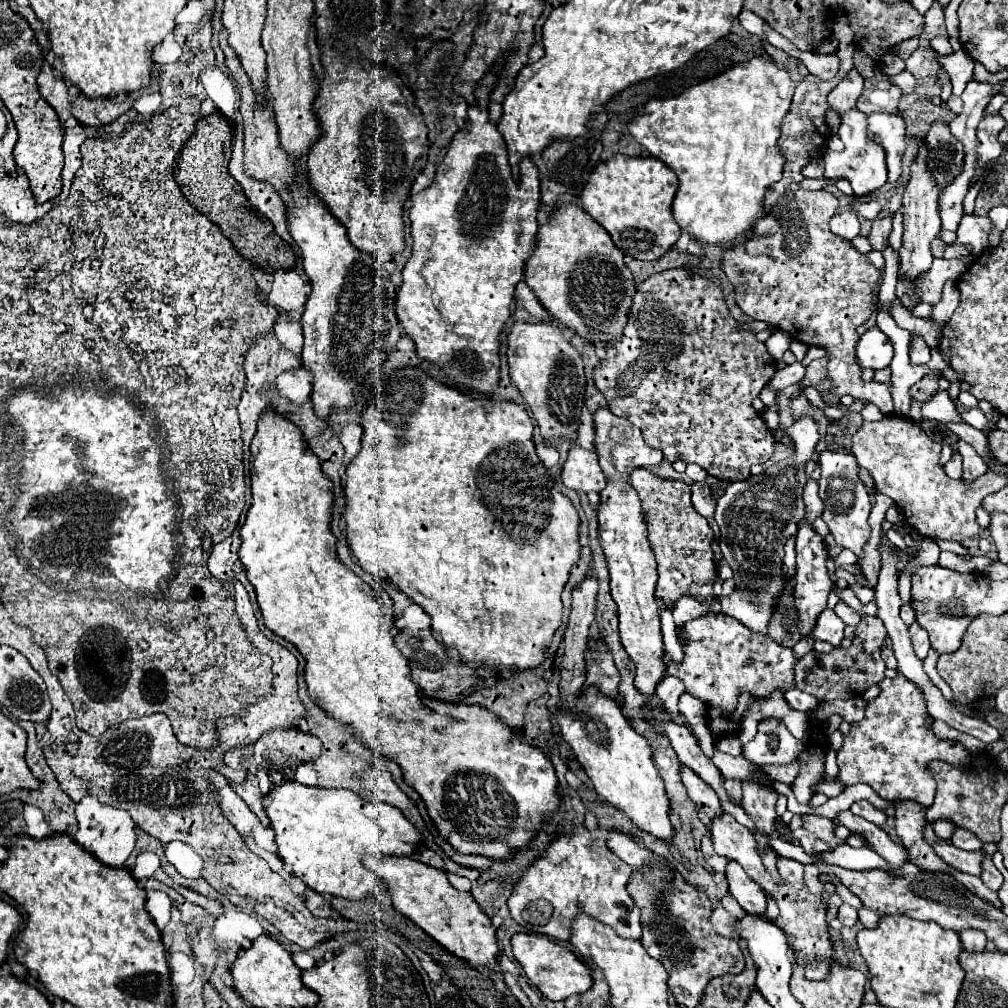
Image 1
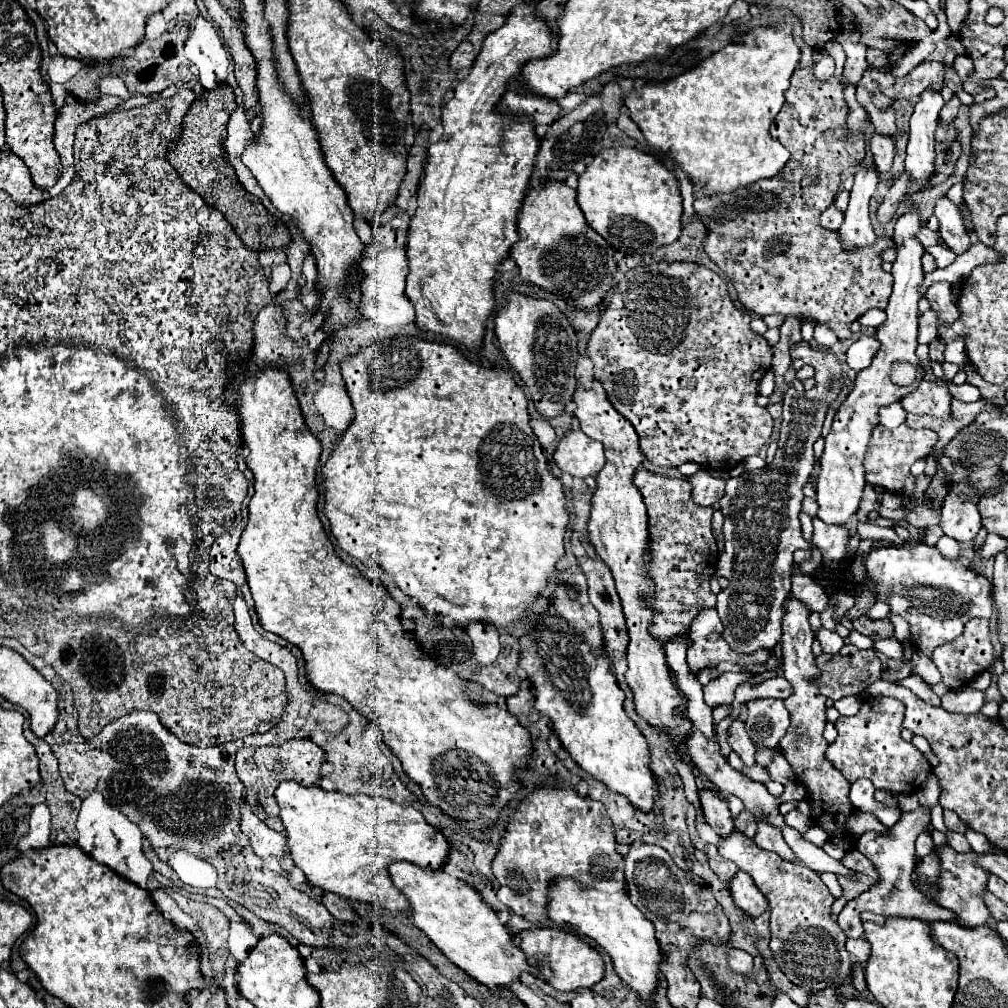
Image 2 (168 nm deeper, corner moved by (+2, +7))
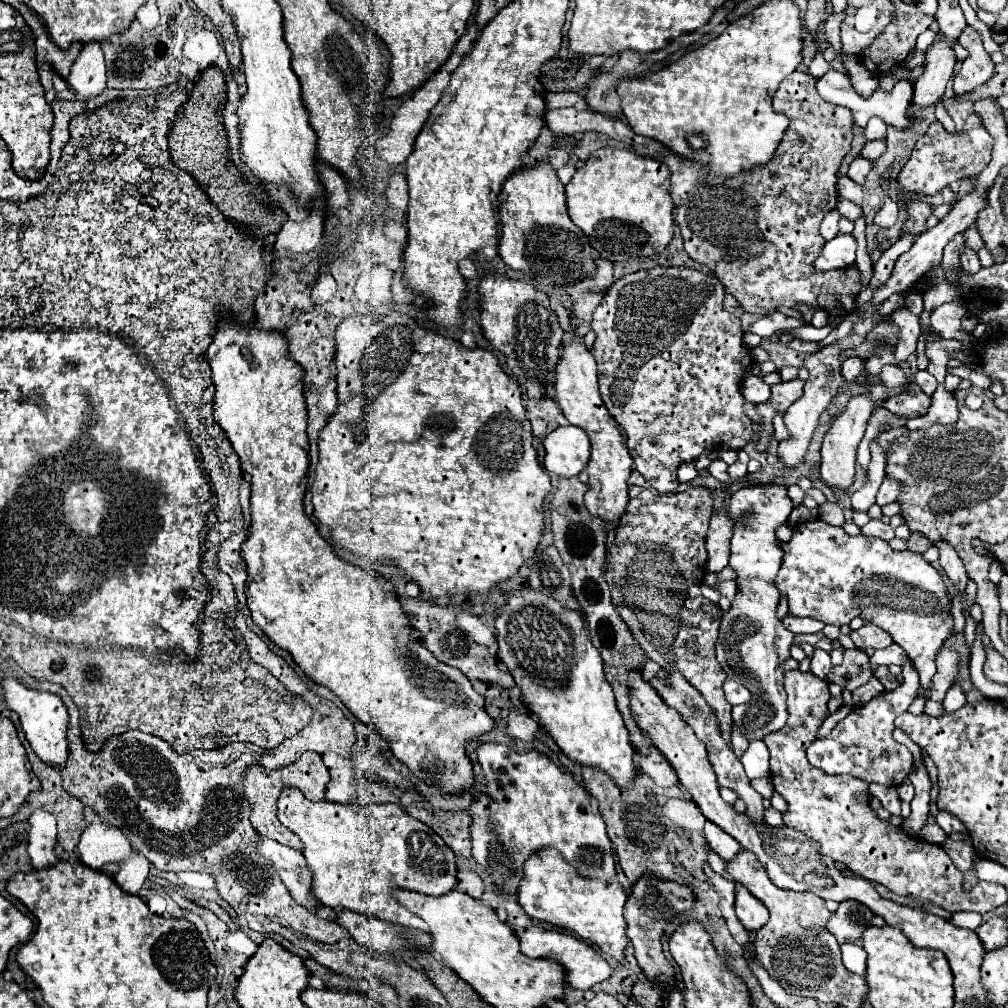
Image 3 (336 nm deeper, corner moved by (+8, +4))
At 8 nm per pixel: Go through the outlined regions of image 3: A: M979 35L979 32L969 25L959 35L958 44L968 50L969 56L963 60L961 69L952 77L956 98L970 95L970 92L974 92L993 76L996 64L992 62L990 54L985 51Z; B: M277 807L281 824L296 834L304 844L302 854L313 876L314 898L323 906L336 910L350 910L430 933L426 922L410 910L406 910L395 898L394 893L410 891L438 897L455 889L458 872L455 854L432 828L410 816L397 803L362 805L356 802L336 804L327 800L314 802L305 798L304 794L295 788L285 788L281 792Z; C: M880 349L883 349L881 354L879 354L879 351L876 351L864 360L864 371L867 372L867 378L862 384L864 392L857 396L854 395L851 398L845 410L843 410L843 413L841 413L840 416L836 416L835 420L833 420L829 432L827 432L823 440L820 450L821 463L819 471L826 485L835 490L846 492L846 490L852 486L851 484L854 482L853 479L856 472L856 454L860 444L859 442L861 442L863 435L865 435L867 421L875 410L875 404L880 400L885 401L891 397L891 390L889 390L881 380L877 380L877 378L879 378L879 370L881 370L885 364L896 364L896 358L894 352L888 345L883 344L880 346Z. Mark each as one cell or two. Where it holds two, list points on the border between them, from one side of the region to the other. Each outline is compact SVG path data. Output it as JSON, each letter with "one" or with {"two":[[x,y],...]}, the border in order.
{"A":"one","B":"one","C":"one"}

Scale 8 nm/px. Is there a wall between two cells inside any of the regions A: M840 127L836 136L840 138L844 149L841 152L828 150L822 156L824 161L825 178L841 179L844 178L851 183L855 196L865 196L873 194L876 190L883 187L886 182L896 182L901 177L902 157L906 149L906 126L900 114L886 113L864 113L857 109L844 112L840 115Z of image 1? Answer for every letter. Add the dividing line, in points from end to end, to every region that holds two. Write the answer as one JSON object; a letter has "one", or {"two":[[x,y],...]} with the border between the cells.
{"A":{"two":[[867,114],[866,134],[884,152],[888,180]]}}

